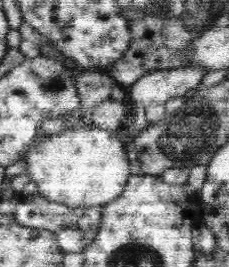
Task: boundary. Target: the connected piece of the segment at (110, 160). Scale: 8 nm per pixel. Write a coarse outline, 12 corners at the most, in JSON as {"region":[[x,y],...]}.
{"region":[[116,131],[36,140],[25,173],[50,201],[105,206],[131,165]]}

